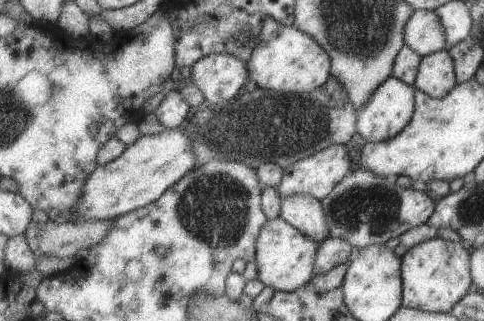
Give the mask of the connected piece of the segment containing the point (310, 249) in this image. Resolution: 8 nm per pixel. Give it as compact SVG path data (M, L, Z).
M281 216L267 221L265 226L260 231L260 235L256 239L256 273L259 280L264 286L269 286L274 291L290 292L298 287L305 286L314 274L313 264L314 257L320 242L311 239L292 225L289 225Z

